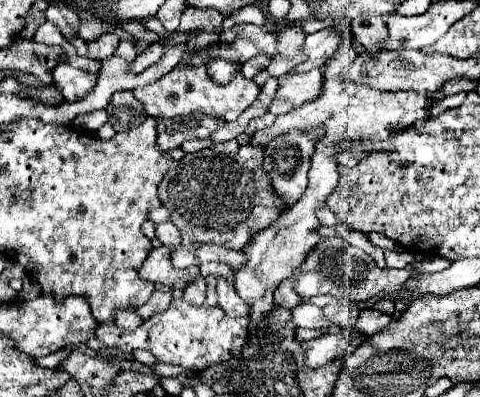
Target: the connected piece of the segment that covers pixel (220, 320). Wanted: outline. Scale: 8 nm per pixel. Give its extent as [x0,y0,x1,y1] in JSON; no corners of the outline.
[95,299,249,371]

